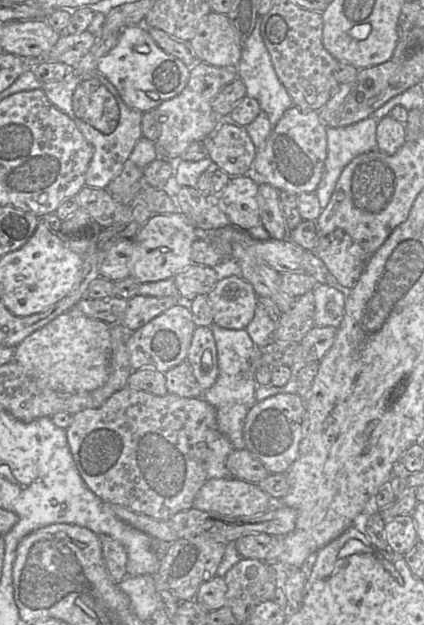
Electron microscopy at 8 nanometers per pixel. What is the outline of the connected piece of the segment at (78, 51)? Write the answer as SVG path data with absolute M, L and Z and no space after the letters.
M85 30L80 34L61 34L59 40L42 61L62 62L72 68L90 50L96 36Z

